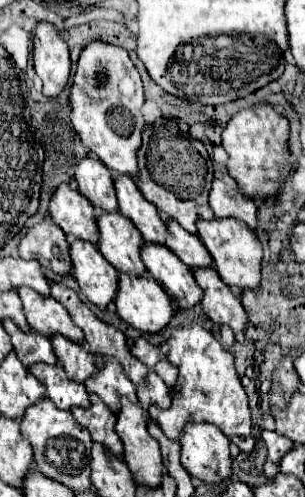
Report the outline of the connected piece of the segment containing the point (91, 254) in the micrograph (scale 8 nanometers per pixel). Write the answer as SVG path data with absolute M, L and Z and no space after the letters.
M80 239L70 243L70 259L72 277L78 281L88 301L98 305L100 309L106 309L116 293L118 271L102 257L94 243Z

